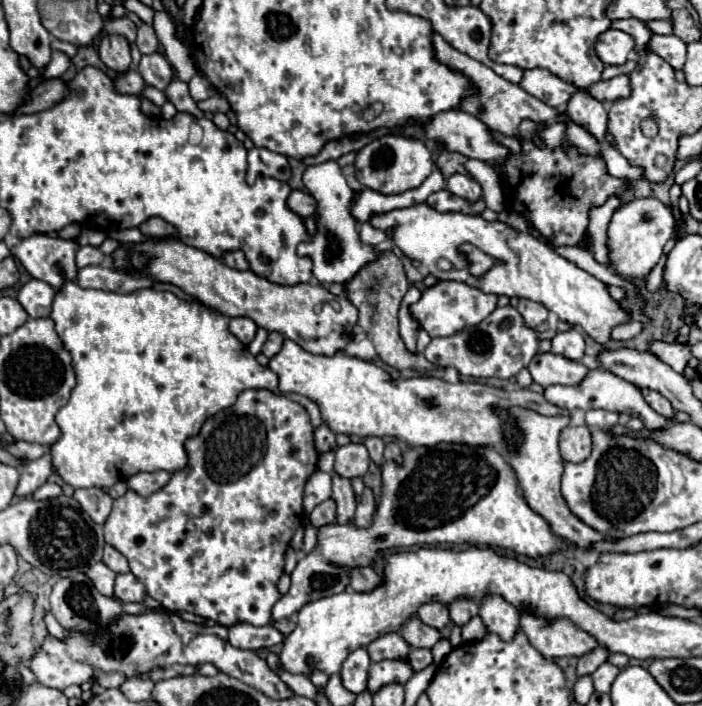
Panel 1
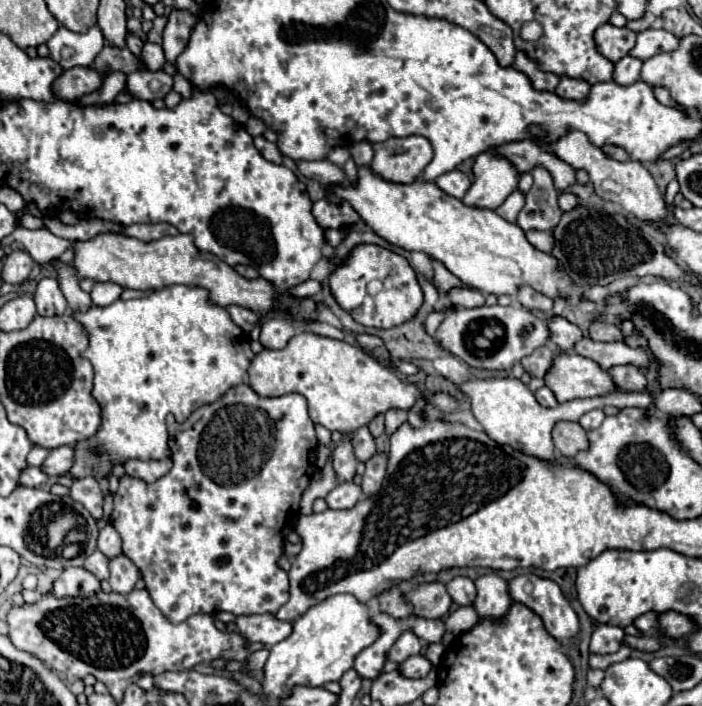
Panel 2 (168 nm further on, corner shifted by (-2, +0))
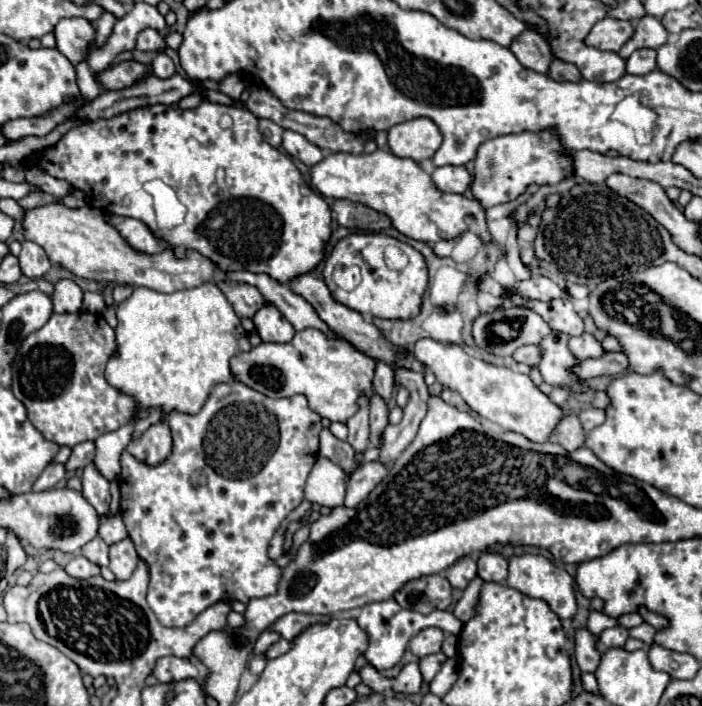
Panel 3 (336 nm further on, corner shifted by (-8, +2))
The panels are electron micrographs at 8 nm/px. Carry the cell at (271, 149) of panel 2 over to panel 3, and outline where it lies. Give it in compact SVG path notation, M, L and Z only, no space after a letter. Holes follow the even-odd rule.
M260 120L260 132L266 138L266 142L274 148L280 148L282 144L282 128L278 124L274 124L272 120Z

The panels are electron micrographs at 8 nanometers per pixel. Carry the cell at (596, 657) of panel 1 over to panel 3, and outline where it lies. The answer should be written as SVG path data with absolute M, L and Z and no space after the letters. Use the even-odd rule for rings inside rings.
M614 626L600 634L600 644L604 648L622 648L626 640L628 640L628 630L624 626Z

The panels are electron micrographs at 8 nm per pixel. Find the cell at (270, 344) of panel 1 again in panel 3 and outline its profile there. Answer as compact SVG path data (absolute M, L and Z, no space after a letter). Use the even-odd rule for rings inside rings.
M264 306L252 318L256 324L256 332L264 342L288 342L294 336L294 326L280 314L274 306Z

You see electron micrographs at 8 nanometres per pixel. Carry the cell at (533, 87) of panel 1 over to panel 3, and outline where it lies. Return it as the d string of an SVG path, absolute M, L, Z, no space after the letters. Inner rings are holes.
M524 30L512 44L512 54L520 60L522 66L536 70L540 74L548 74L552 52L548 48L548 42L534 30Z

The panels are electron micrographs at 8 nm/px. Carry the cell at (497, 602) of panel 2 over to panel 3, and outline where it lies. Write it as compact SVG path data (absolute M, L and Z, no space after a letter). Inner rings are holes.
M482 552L478 556L478 576L484 582L504 582L508 578L508 562L500 556L500 554L492 554L492 552Z

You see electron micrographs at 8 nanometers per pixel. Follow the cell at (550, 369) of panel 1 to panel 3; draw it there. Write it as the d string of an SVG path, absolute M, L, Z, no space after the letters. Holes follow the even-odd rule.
M524 346L524 348L518 348L512 358L516 362L524 362L528 366L538 366L542 360L542 350L538 346Z

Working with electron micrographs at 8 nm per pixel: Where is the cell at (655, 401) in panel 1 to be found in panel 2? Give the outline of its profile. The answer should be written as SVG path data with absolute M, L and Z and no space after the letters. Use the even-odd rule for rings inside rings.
M612 366L608 370L614 384L622 390L630 392L644 392L646 390L646 378L640 374L636 366Z

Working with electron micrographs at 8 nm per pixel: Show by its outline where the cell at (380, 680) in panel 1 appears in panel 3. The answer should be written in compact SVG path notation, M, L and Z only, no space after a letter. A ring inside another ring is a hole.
M442 652L420 658L420 672L422 672L424 682L430 682L430 680L436 676L436 672L438 672L440 666L444 664L444 660L446 660L446 656L444 656Z

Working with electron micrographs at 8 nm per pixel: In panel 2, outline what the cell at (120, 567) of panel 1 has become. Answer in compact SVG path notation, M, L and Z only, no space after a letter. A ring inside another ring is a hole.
M108 524L100 536L98 536L98 548L102 550L102 554L106 554L108 558L114 558L114 556L120 556L122 554L122 540L118 536L118 532L114 530L112 524Z

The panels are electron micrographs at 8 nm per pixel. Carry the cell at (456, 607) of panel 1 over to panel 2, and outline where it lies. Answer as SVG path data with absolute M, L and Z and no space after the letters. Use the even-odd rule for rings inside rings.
M456 576L452 578L448 584L448 594L452 596L452 600L458 604L458 606L470 606L474 604L474 598L476 598L476 588L474 588L474 582L466 576Z

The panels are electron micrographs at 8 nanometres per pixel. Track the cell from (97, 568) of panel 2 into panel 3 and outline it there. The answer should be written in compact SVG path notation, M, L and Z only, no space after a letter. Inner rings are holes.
M96 538L82 548L82 556L98 566L108 566L108 544L104 544L102 538Z

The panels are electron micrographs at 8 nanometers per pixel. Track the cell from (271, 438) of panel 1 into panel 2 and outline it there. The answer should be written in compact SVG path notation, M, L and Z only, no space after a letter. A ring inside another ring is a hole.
M238 384L230 388L224 396L214 400L212 404L204 404L198 410L194 410L188 420L176 422L172 416L168 418L168 432L170 432L170 450L172 450L172 470L162 476L160 480L148 484L140 478L124 474L120 478L120 486L114 494L114 512L112 512L112 526L118 530L122 538L122 552L128 556L138 570L142 572L142 578L146 582L146 590L150 592L152 602L156 608L174 624L184 622L188 616L194 616L198 612L204 614L218 614L218 612L232 612L234 616L240 614L266 614L276 612L278 606L286 604L288 598L288 574L278 568L276 560L282 556L282 546L286 542L286 536L294 530L298 512L300 512L300 498L306 486L312 480L312 474L316 472L316 450L318 440L314 432L314 422L308 416L308 402L302 398L302 394L286 394L278 398L262 398L250 390L248 384Z

